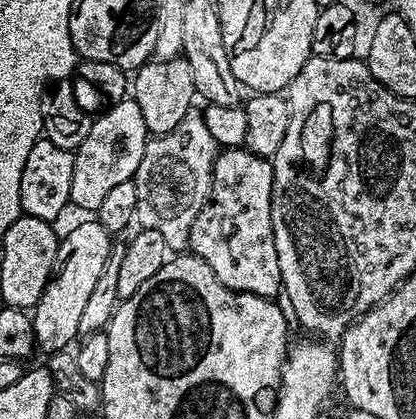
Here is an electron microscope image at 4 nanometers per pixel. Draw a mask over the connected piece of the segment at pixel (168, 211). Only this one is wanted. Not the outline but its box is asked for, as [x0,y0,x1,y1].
[133,112,220,252]

